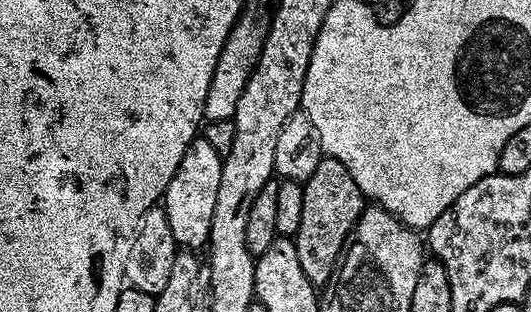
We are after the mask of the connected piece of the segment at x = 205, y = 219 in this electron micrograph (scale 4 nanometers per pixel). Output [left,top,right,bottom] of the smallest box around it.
[162,138,223,250]

